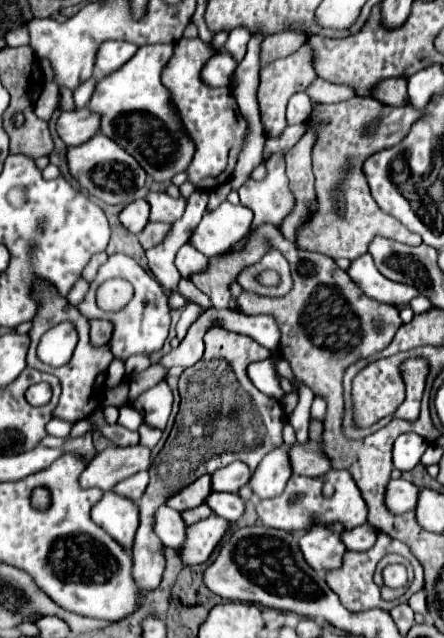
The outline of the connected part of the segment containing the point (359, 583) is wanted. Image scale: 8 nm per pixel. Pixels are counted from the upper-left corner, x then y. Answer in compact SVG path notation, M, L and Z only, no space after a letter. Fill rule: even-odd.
M378 533L378 541L376 541L376 545L374 545L370 551L362 551L362 553L346 551L346 553L344 553L344 565L342 565L340 569L336 569L336 571L328 571L328 573L326 573L326 583L328 583L328 587L340 597L342 605L348 607L350 611L366 611L366 609L390 611L390 609L394 609L396 605L406 603L406 601L410 599L410 595L414 595L418 589L422 589L422 587L424 587L424 577L422 577L422 565L420 565L420 561L410 553L410 549L408 549L406 545L402 545L400 541L388 537L386 533ZM388 553L396 553L396 555L402 555L402 557L410 559L410 565L414 567L414 581L412 581L412 585L408 587L408 591L406 591L400 599L394 599L394 601L384 601L384 599L380 597L380 587L378 587L378 585L374 583L374 579L372 579L378 561L380 561L384 555L388 555Z

